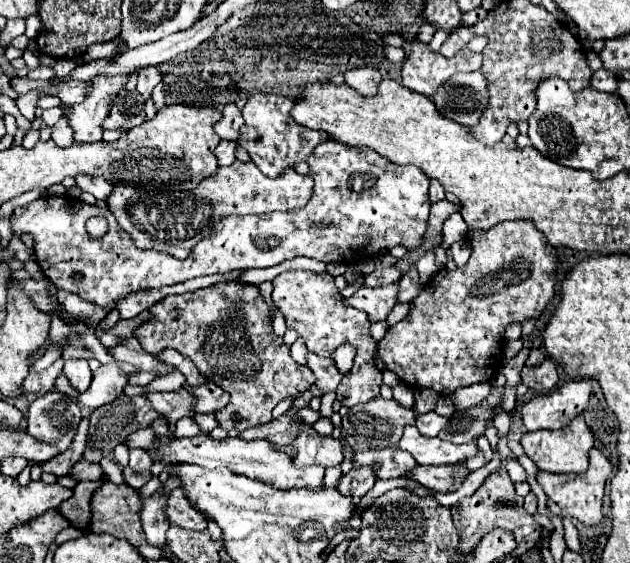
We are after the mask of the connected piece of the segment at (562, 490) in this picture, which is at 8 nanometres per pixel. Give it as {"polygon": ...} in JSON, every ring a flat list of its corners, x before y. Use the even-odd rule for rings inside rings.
{"polygon":[[590,449,590,467,586,473,554,475,546,471,538,471,538,483,546,491,548,499,558,503,558,507,562,509,562,515,576,517,584,525,596,525,602,521,602,497,604,497,604,485,610,473,612,473,612,463,598,449]]}

